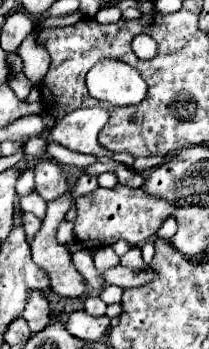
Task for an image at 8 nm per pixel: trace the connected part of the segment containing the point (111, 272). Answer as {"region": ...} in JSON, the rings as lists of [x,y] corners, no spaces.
{"region":[[[115,266],[115,268],[105,270],[101,274],[101,278],[105,280],[105,284],[115,284],[119,288],[133,288],[133,286],[149,282],[153,278],[153,274],[149,272],[149,266],[145,270],[131,270],[131,268]]]}

